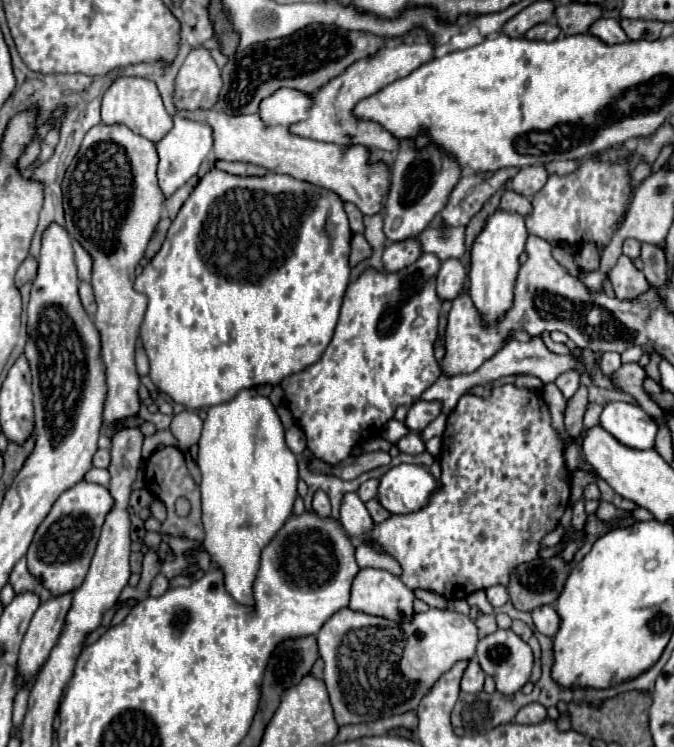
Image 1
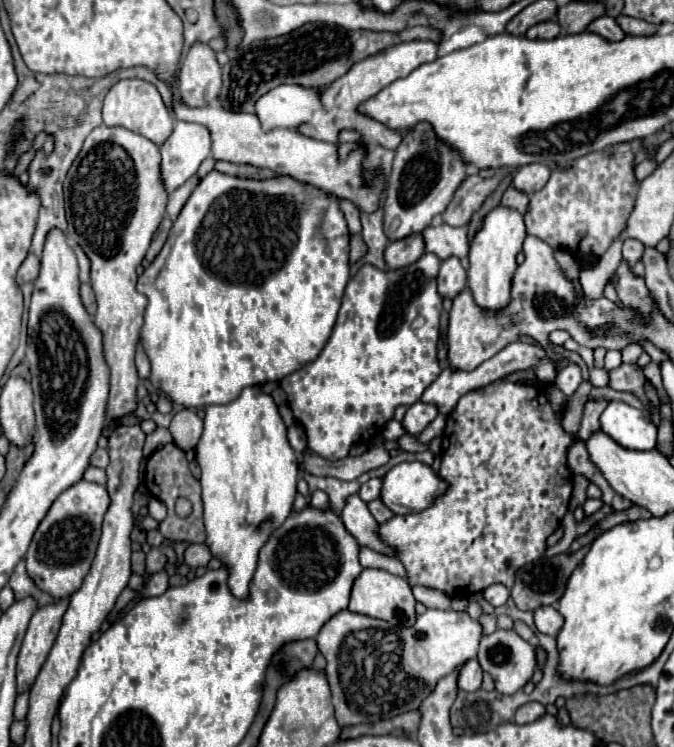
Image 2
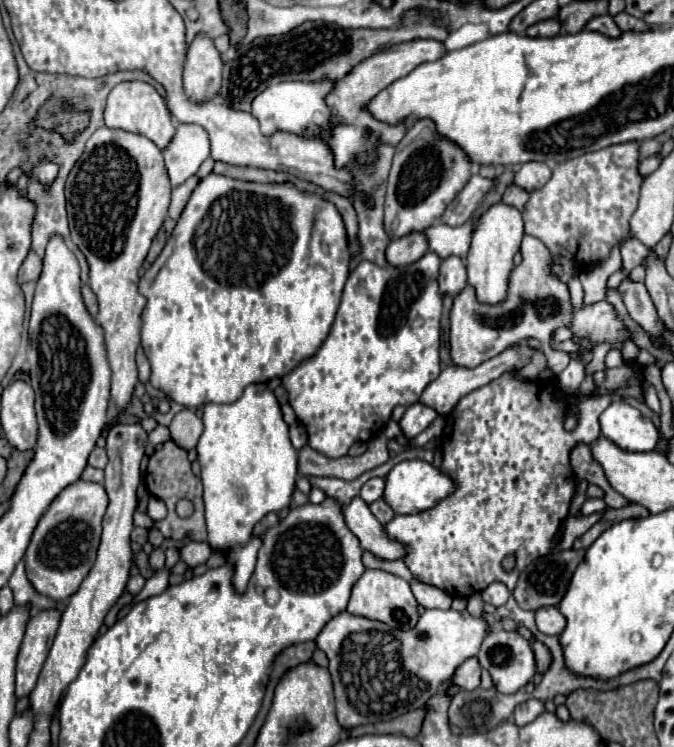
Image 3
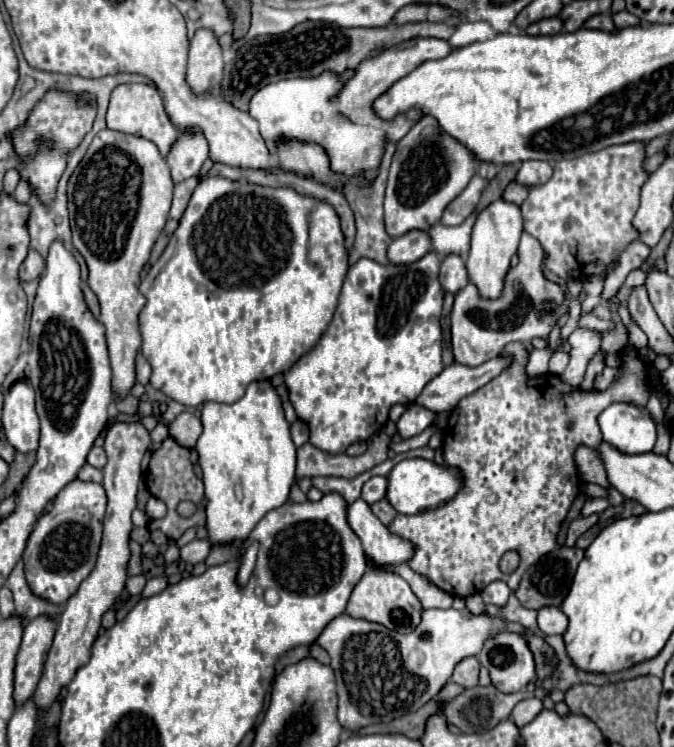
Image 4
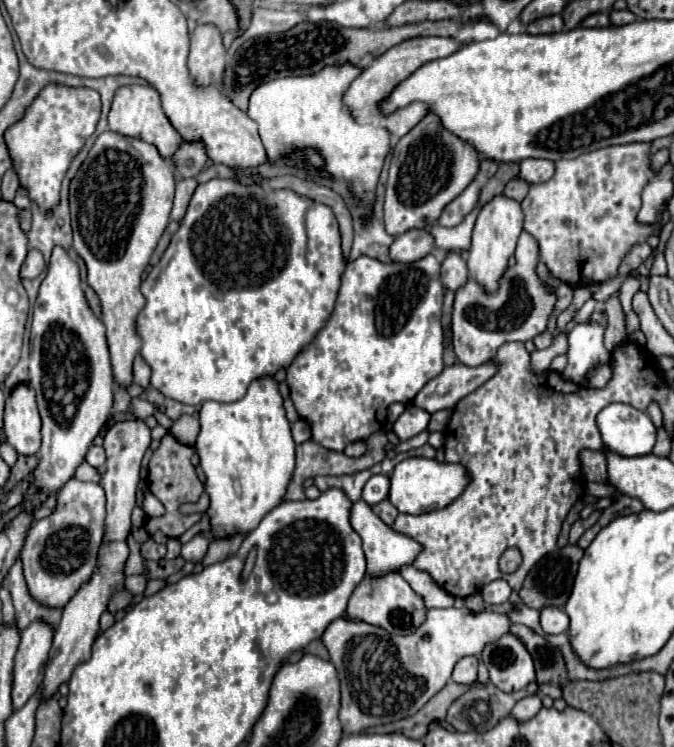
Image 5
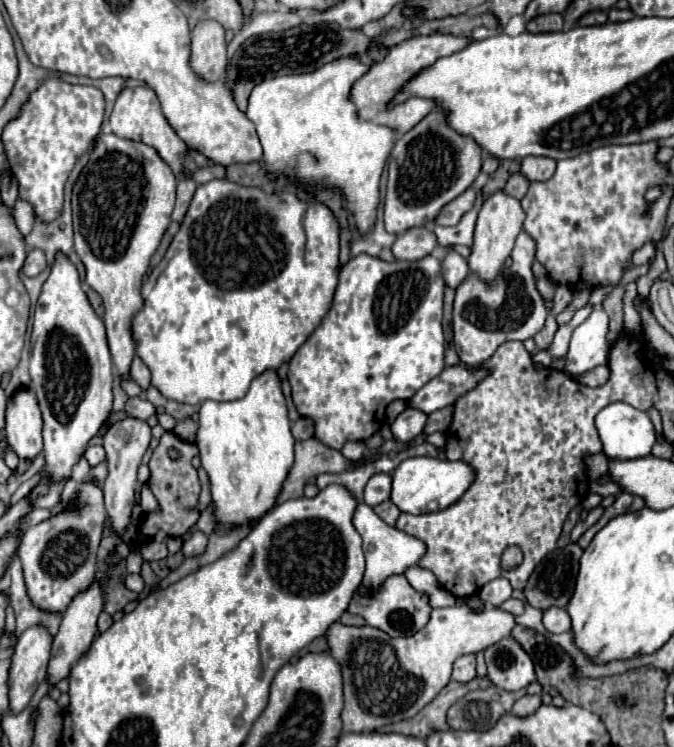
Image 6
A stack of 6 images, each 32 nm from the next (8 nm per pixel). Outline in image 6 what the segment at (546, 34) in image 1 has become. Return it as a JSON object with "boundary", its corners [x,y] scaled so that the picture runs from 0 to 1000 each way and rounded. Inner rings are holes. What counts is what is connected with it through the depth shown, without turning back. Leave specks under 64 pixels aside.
{"boundary":[[[834,19],[795,21],[795,27],[786,27],[780,32],[780,40],[789,43],[789,46],[801,46],[801,43],[831,43],[834,40]]]}

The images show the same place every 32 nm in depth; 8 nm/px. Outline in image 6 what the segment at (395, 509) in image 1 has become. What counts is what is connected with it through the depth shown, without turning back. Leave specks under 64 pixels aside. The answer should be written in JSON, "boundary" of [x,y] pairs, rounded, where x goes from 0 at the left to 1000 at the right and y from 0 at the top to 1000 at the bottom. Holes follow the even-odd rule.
{"boundary":[[[635,610],[602,613],[582,635],[582,664],[579,669],[591,677],[593,685],[629,688],[638,683],[656,683],[674,675],[700,648],[700,627],[688,618],[650,616]]]}

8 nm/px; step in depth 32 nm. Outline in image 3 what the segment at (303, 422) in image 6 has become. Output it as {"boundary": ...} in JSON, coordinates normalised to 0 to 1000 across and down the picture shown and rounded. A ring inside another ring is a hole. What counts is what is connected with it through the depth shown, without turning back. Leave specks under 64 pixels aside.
{"boundary":[[[448,568],[430,570],[430,592],[439,602],[448,602],[454,597],[454,573]]]}

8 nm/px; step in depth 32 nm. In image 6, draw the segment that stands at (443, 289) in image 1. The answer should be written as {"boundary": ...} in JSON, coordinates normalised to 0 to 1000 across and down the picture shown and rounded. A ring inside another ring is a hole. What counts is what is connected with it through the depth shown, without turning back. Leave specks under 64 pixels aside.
{"boundary":[[[668,335],[662,340],[662,345],[656,348],[656,372],[659,372],[659,380],[671,388],[677,388],[694,369],[694,351],[691,345],[685,345],[680,337]]]}

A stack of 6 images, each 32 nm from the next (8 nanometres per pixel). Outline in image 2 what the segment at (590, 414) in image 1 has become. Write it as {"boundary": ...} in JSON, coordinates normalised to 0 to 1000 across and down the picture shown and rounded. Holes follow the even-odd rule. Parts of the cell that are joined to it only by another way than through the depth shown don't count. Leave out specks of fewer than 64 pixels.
{"boundary":[[[739,509],[715,522],[685,530],[662,562],[656,581],[656,621],[653,637],[665,648],[662,659],[647,664],[641,677],[626,685],[582,691],[561,704],[564,723],[588,736],[588,747],[602,760],[602,779],[659,793],[662,798],[691,801],[715,793],[730,782],[760,787],[766,760],[795,750],[810,736],[810,720],[828,707],[843,683],[849,661],[849,632],[840,621],[843,597],[858,589],[872,589],[890,573],[887,560],[899,538],[872,535],[866,544],[864,570],[855,584],[840,581],[825,565],[816,538],[810,535],[810,514],[777,517],[754,509]]]}

